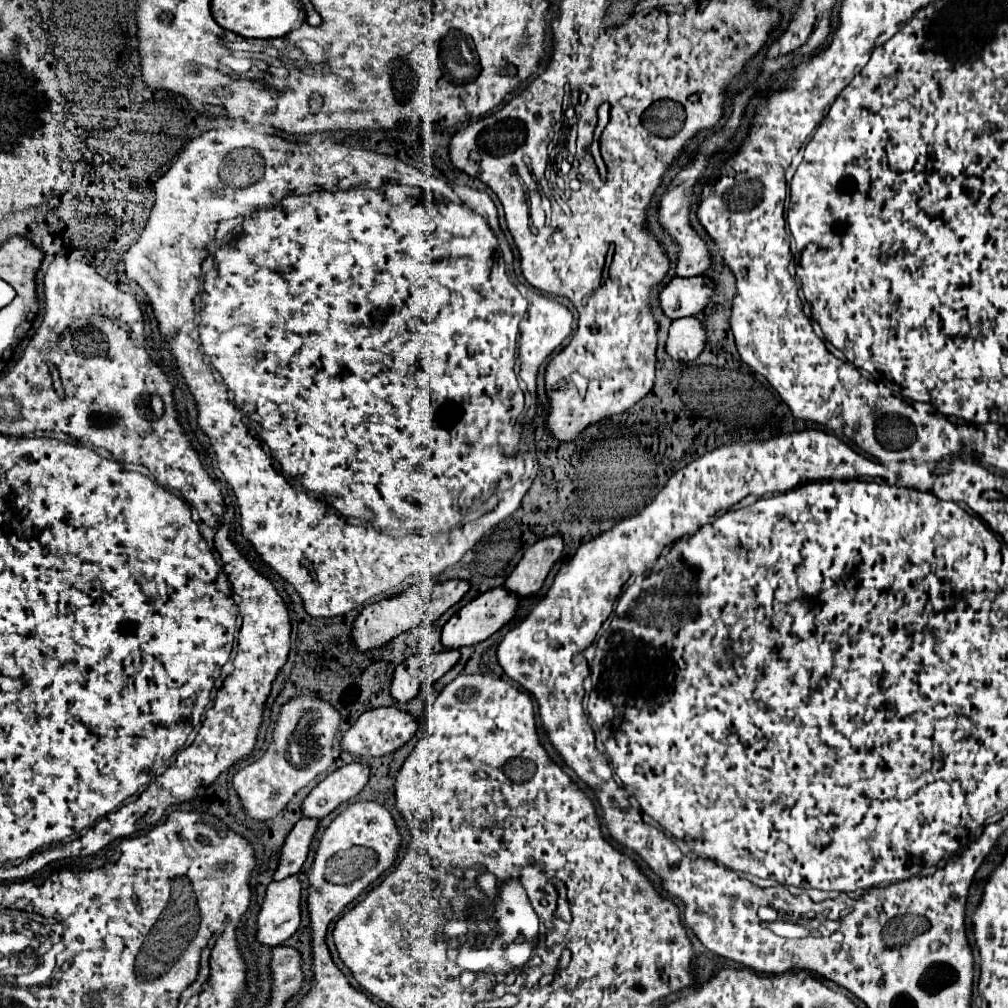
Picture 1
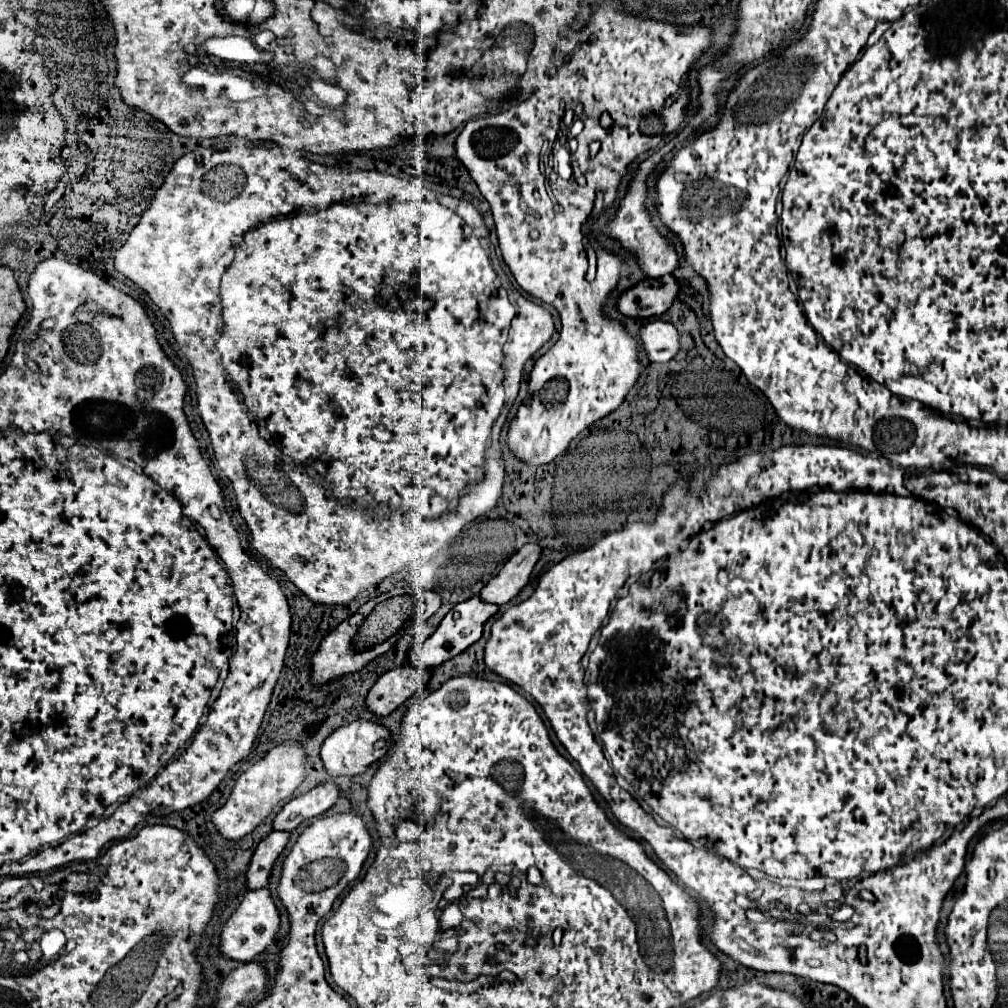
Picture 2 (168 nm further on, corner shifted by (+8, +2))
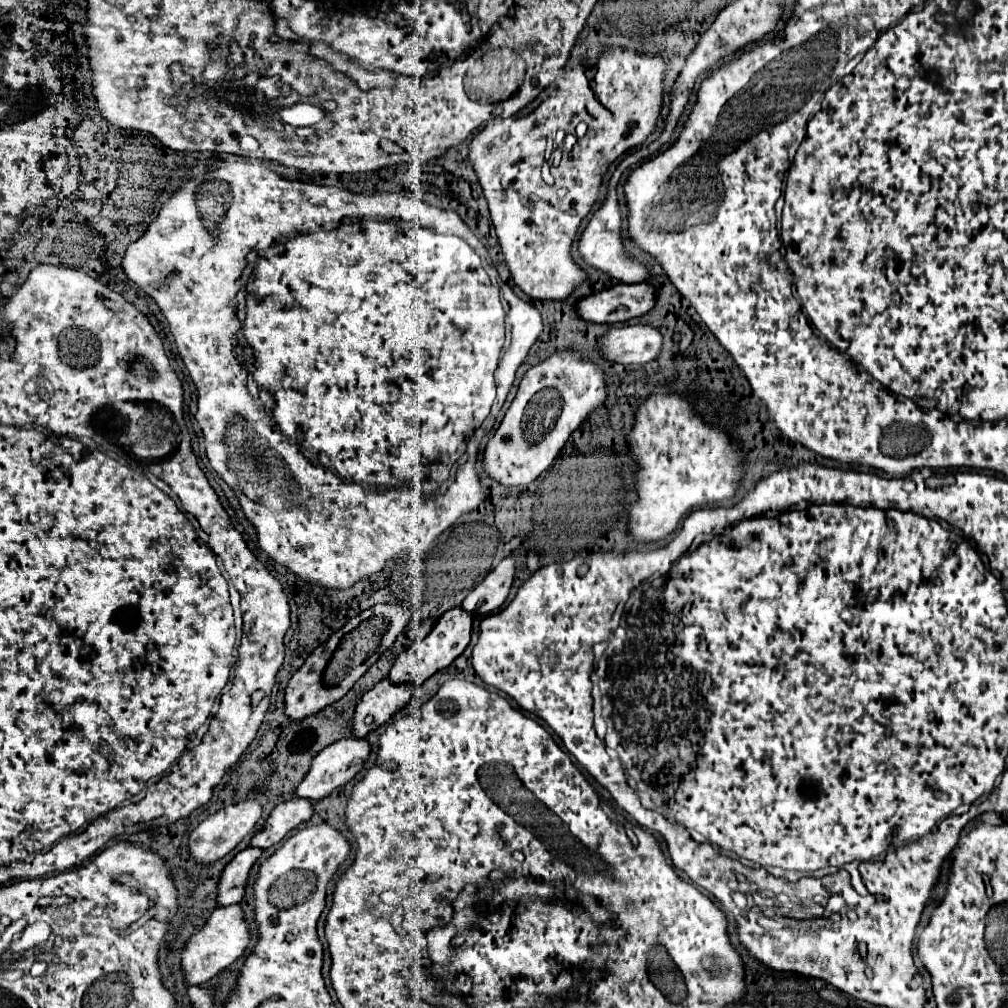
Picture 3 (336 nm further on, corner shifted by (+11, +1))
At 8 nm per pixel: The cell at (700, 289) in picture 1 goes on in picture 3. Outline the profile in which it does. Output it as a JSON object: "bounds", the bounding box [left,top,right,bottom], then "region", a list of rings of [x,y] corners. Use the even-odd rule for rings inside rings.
{"bounds":[578,283,656,323],"region":[[[618,283],[610,289],[584,297],[578,303],[578,315],[592,323],[622,323],[642,317],[656,305],[656,291],[650,283]]]}

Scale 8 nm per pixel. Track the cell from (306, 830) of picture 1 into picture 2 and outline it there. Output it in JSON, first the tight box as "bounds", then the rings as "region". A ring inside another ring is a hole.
{"bounds":[245,832,289,890],"region":[[[271,832],[267,838],[263,838],[259,842],[259,846],[255,848],[245,880],[247,880],[247,890],[259,890],[265,888],[269,884],[269,872],[273,862],[277,860],[277,856],[283,852],[285,844],[289,840],[287,832]]]}

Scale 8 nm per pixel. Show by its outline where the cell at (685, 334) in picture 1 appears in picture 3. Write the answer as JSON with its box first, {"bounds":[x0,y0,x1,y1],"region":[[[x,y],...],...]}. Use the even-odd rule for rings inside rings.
{"bounds":[602,325,662,365],"region":[[[650,325],[608,329],[608,333],[602,337],[602,351],[608,361],[644,365],[658,359],[662,351],[662,333]]]}

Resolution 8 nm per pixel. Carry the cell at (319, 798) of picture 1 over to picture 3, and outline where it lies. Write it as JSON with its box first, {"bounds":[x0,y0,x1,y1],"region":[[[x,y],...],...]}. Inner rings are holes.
{"bounds":[252,797,314,849],"region":[[[296,797],[276,805],[276,809],[266,819],[264,827],[252,837],[252,847],[268,849],[270,845],[284,839],[284,835],[296,829],[300,823],[308,821],[312,813],[314,813],[314,801],[304,797]]]}

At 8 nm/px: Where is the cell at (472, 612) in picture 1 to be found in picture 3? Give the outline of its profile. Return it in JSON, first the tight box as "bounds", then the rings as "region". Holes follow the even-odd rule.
{"bounds":[388,607,474,685],"region":[[[454,607],[450,611],[446,611],[434,625],[434,629],[430,631],[428,637],[424,637],[420,643],[404,649],[394,667],[388,673],[388,679],[392,683],[414,683],[414,685],[422,685],[428,677],[432,677],[436,671],[448,667],[458,655],[464,653],[464,649],[470,643],[470,633],[472,633],[472,621],[474,615],[464,611],[462,607]]]}

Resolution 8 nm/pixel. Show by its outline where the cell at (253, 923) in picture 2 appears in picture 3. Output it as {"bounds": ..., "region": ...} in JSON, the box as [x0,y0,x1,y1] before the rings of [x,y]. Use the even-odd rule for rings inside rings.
{"bounds":[182,903,252,985],"region":[[[236,903],[228,907],[218,907],[210,915],[206,927],[202,927],[196,935],[192,935],[182,951],[182,969],[186,973],[188,985],[202,985],[222,969],[230,967],[236,959],[244,955],[250,941],[252,941],[252,931],[244,919],[242,905]]]}

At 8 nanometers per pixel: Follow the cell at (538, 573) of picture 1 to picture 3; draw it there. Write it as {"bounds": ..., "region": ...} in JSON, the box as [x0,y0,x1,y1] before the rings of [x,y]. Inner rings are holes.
{"bounds":[462,557,516,615],"region":[[[506,557],[500,561],[496,569],[492,569],[486,579],[470,591],[470,595],[462,601],[462,609],[474,615],[486,615],[504,605],[510,595],[510,587],[514,583],[516,565],[514,557]]]}

